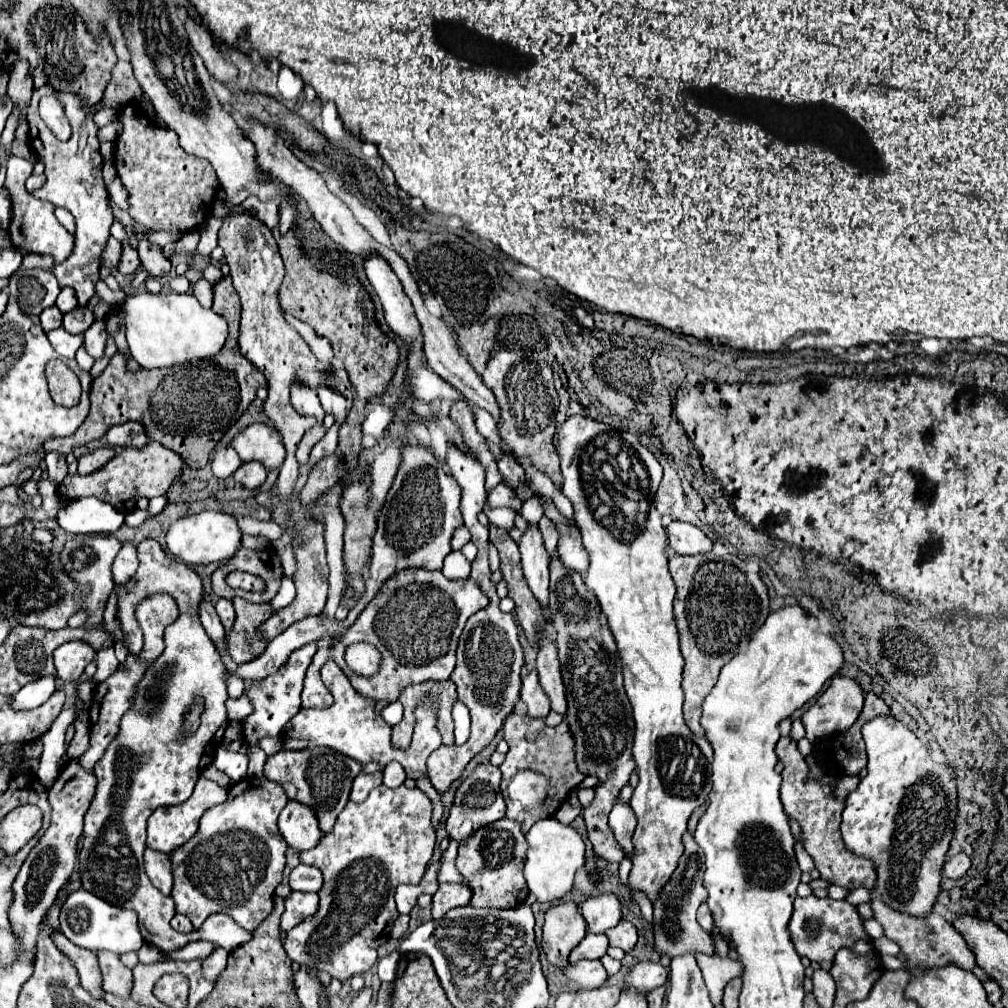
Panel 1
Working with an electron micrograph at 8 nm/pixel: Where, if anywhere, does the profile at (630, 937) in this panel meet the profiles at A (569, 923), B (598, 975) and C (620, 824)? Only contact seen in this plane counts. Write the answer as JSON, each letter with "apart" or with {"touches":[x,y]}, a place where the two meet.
{"A":"apart","B":"apart","C":"apart"}

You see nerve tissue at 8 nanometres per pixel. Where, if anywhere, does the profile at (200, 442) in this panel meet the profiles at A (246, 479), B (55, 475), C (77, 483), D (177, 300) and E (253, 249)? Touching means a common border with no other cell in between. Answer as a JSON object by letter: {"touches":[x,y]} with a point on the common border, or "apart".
{"A":"apart","B":{"touches":[57,452]},"C":{"touches":[169,449]},"D":{"touches":[202,359]},"E":{"touches":[238,334]}}

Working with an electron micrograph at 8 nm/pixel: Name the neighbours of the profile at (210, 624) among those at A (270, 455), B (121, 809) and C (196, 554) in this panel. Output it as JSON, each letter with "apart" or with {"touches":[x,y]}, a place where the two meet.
{"A":"apart","B":{"touches":[202,624]},"C":"apart"}

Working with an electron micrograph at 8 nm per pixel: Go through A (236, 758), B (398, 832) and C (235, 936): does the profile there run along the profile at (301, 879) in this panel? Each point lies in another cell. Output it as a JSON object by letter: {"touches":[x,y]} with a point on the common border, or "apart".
{"A":"apart","B":{"touches":[320,873]},"C":"apart"}

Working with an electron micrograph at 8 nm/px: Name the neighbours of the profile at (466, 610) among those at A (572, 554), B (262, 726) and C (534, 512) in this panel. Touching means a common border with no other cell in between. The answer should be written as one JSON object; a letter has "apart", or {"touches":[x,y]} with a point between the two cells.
{"A":"apart","B":{"touches":[304,676]},"C":"apart"}

